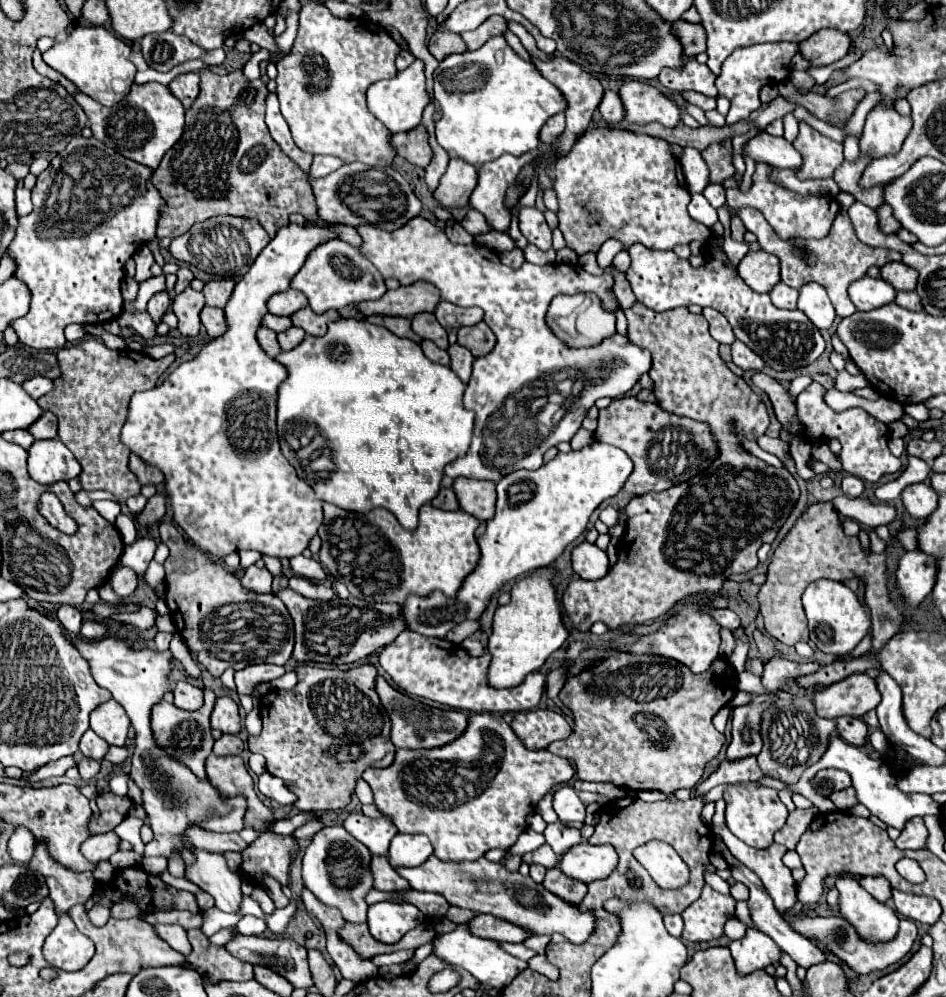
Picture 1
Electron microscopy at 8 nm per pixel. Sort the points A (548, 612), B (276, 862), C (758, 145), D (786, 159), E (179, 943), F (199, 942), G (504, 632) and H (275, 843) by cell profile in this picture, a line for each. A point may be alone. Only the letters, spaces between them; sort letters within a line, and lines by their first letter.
A G
B H
C D
E
F

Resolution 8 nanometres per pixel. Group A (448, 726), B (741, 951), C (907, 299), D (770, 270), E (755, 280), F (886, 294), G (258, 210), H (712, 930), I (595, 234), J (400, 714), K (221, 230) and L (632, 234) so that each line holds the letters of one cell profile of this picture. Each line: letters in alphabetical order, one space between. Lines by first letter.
A J
B
C
D E
F
G
H
I L
K

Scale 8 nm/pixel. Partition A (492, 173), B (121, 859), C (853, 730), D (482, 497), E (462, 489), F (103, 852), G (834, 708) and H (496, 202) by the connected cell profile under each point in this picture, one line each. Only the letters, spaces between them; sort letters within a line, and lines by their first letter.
A H
B
C
D E
F
G

